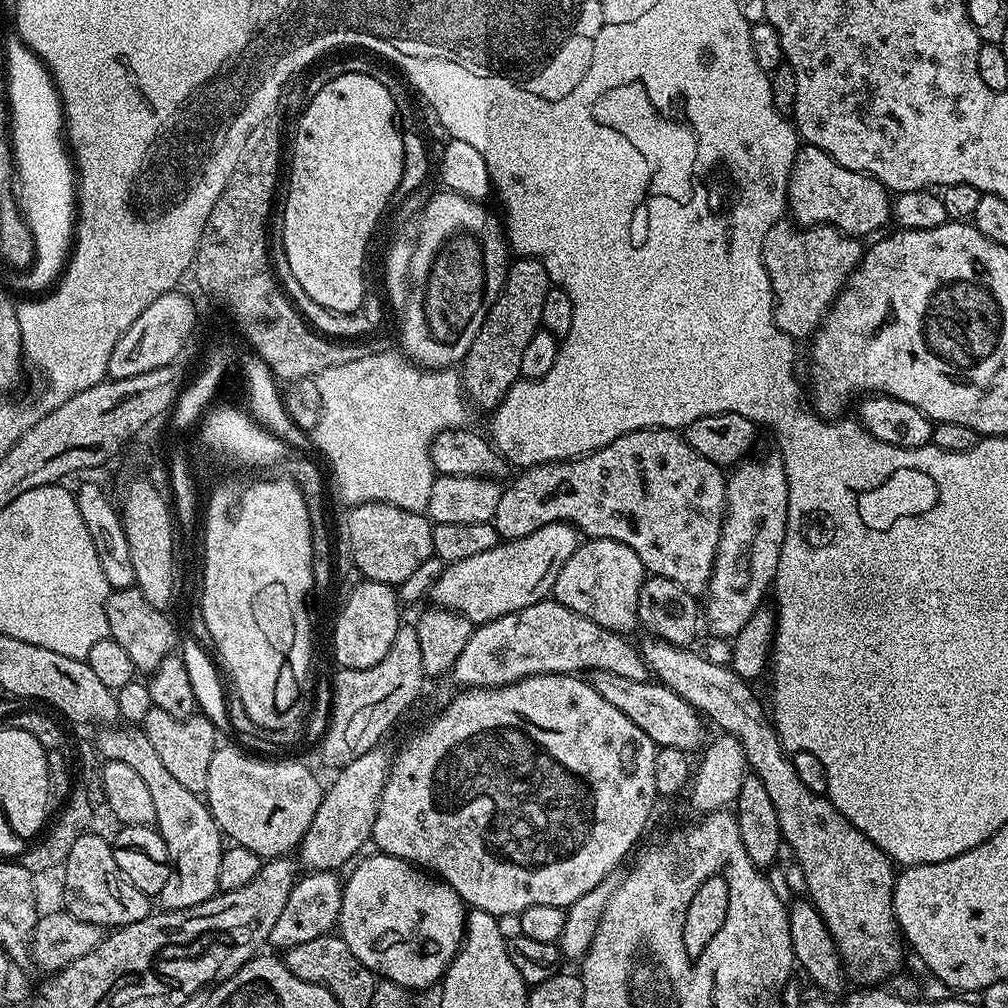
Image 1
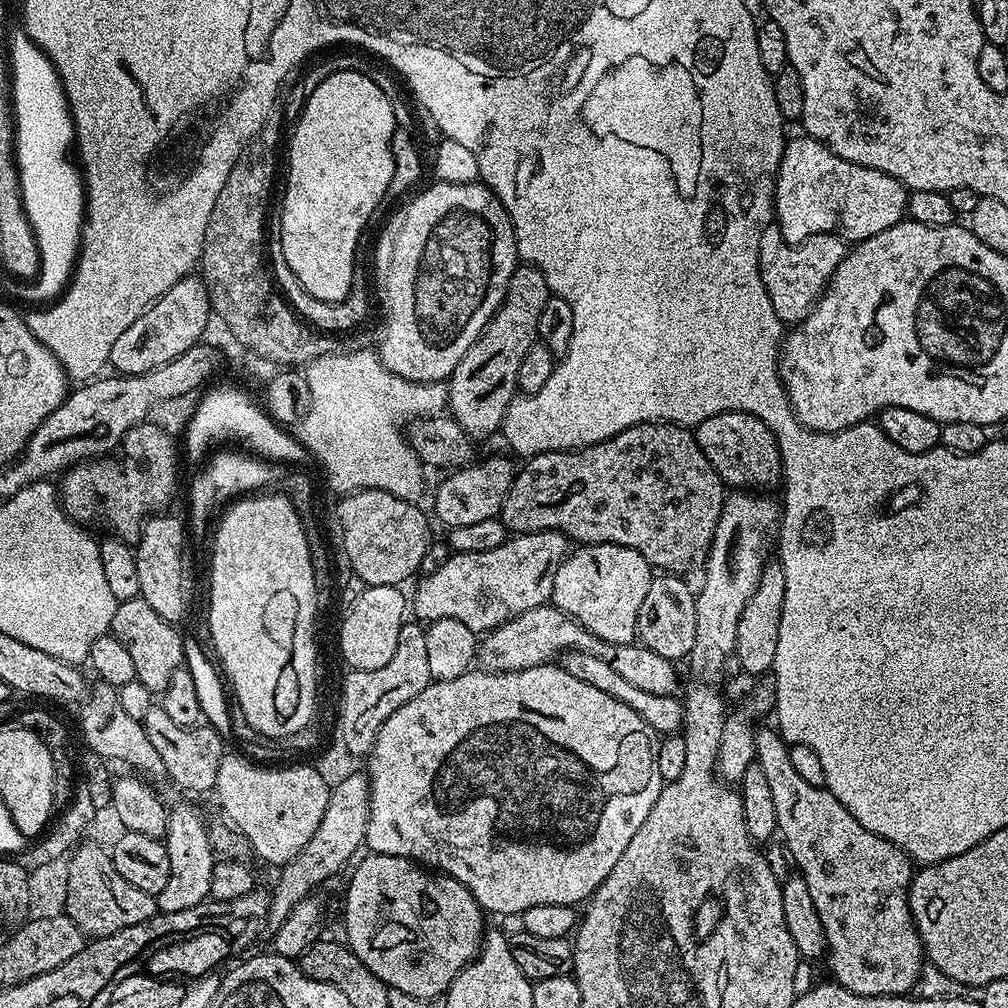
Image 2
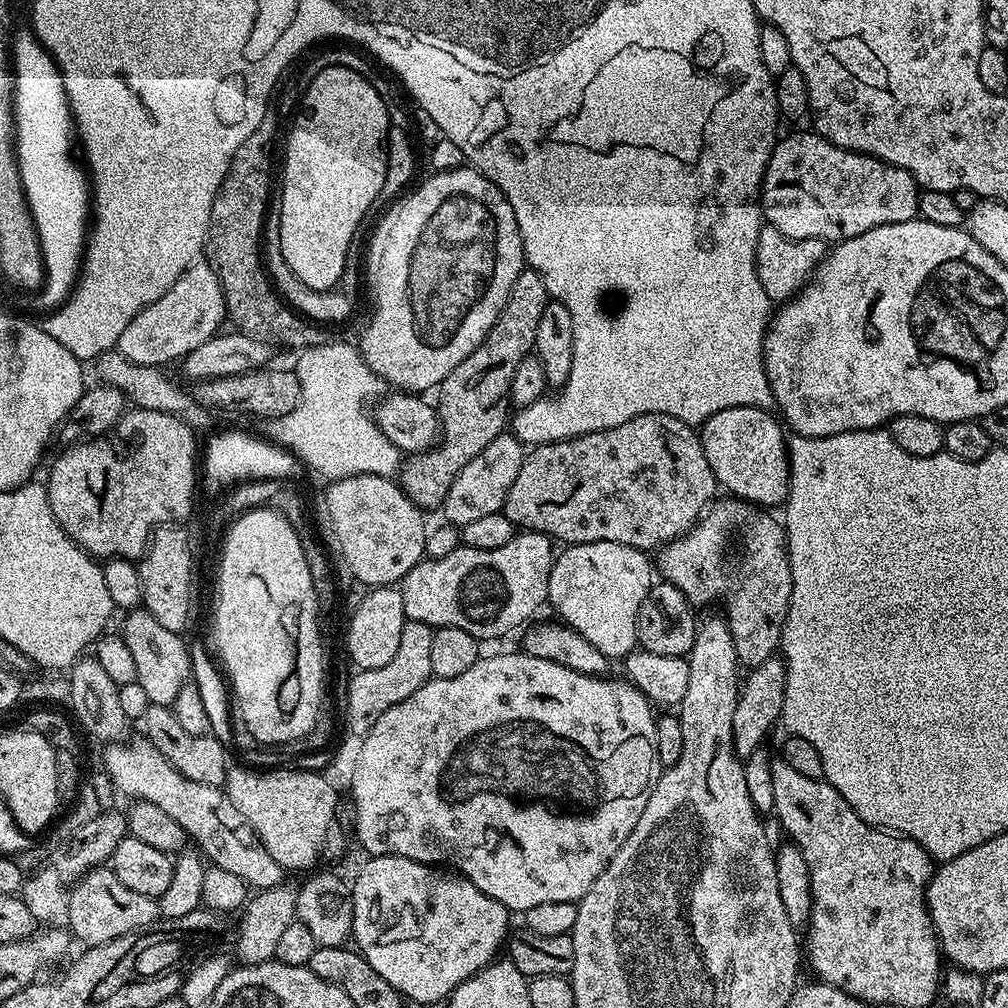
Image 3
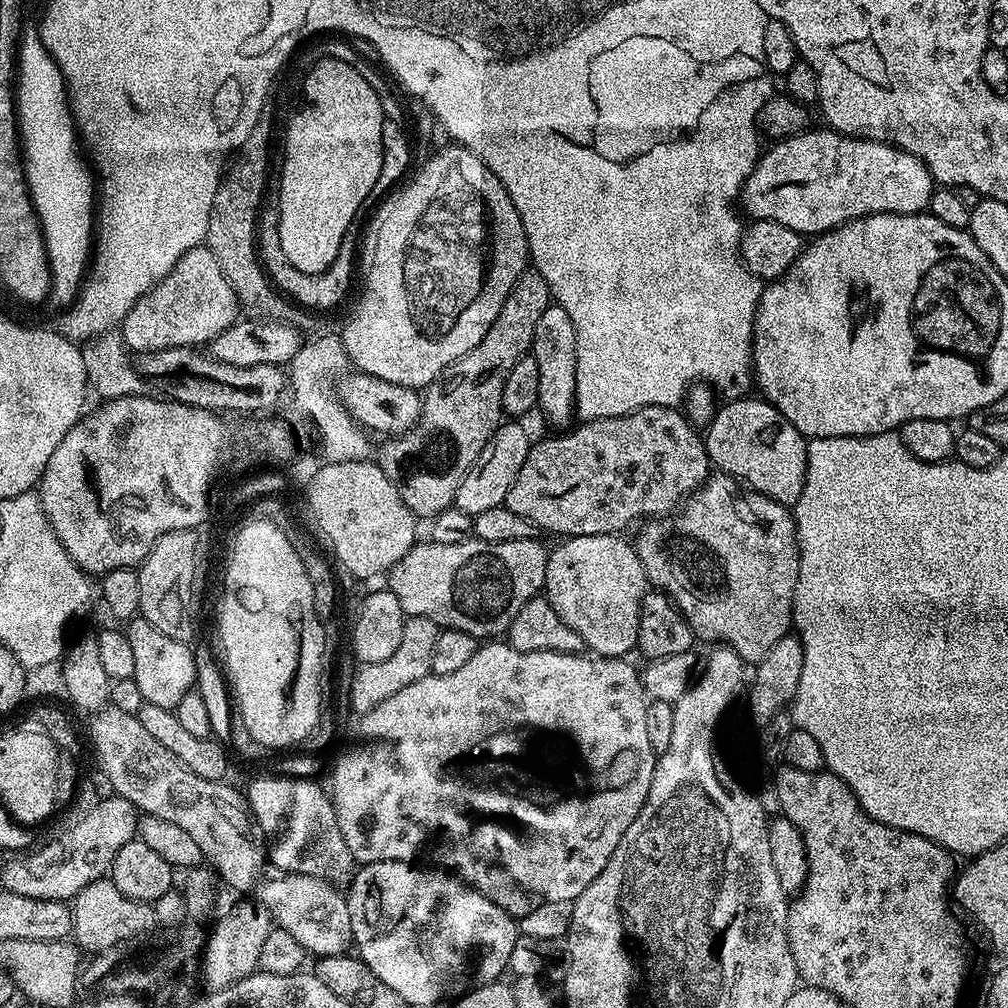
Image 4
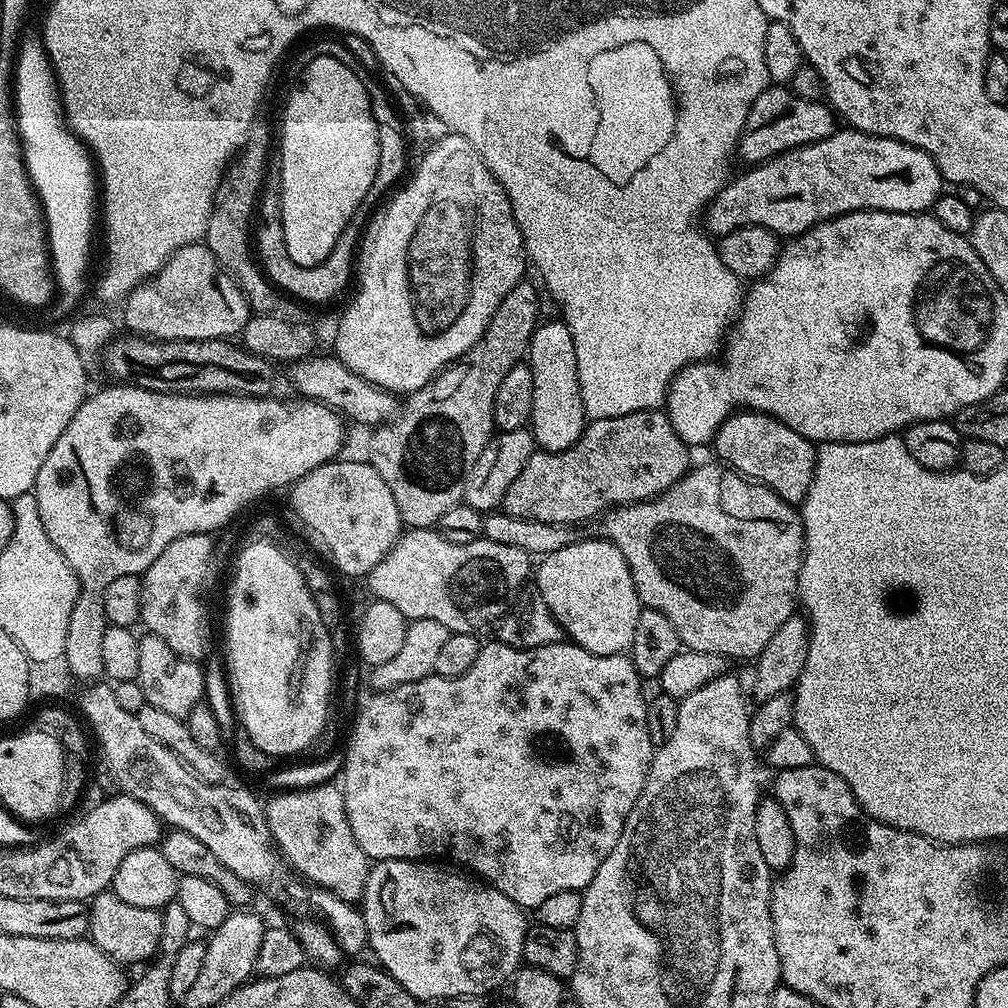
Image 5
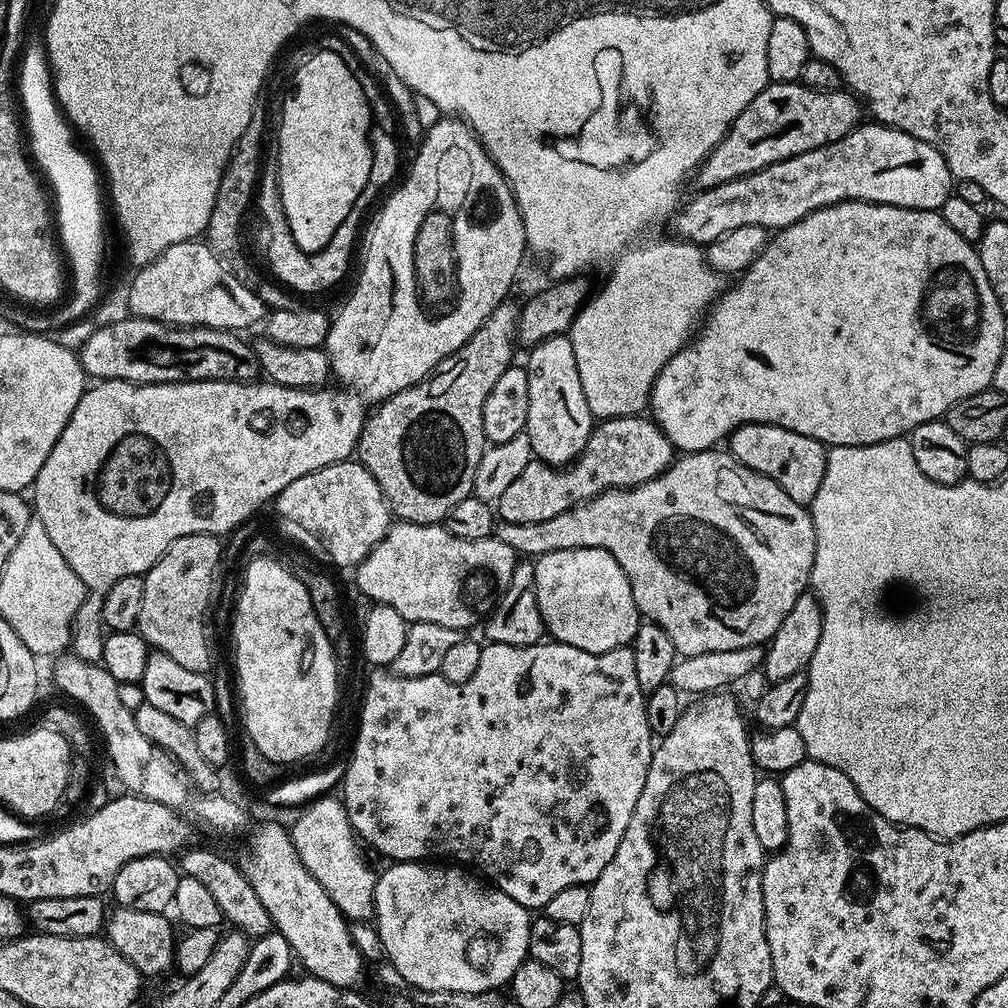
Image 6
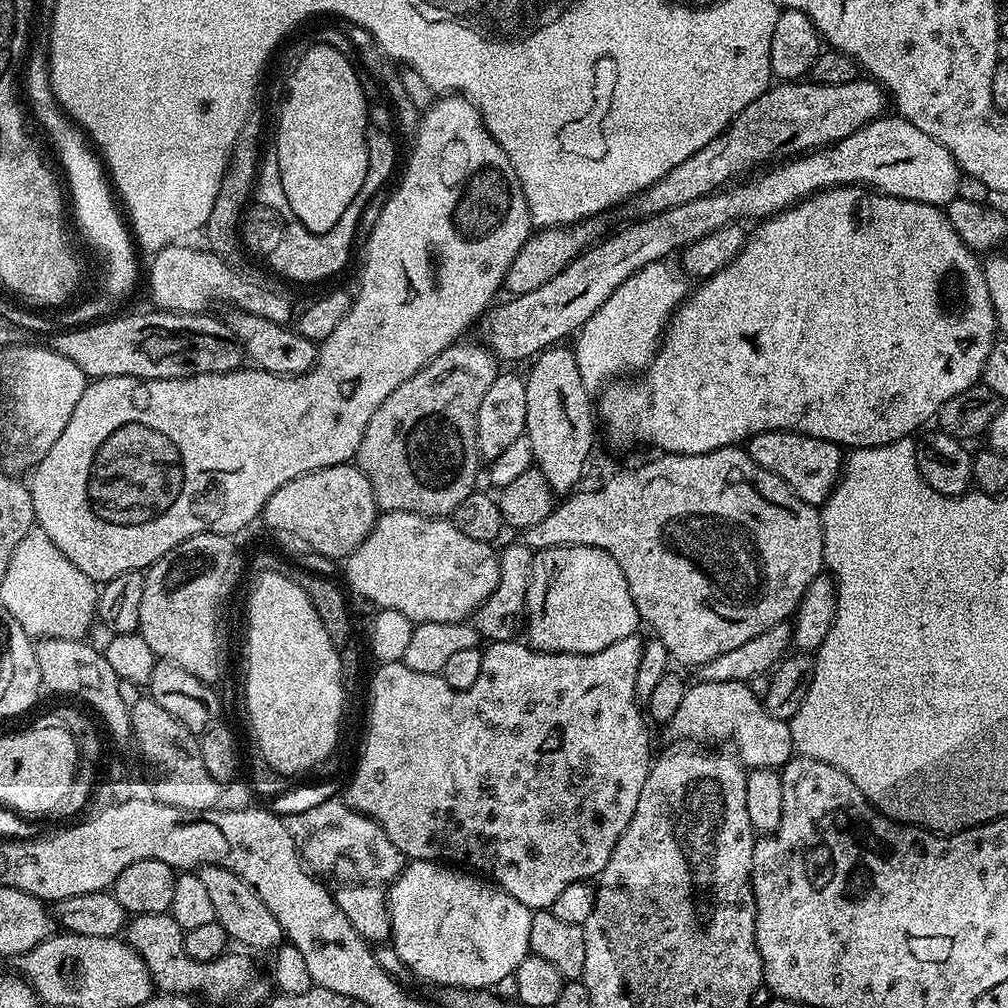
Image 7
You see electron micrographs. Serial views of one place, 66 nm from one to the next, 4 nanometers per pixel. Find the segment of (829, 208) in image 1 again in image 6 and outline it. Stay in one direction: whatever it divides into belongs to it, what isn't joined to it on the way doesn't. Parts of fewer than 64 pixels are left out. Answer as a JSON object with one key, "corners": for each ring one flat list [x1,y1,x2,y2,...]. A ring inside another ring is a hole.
{"corners":[[861,122,846,138,838,138,838,142,806,150,806,154,794,154,794,158,774,162,749,176,697,191,693,200,685,199,672,213,670,229,677,240,707,246,726,234,726,230,738,230,738,226,779,230,822,206,843,200,934,212,953,192,953,174,937,148,897,128]]}

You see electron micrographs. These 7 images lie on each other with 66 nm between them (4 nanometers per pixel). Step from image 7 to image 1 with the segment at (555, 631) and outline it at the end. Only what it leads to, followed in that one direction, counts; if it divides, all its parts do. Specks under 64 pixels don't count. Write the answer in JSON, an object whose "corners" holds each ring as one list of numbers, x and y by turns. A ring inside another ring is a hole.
{"corners":[[588,538,576,547,570,558,566,558,566,566,558,570,558,578,554,582,551,595,562,606,573,608,578,614,598,622,598,626,611,632,628,634,638,624,638,594,645,579,642,562,638,554,630,550,630,546,613,540]]}

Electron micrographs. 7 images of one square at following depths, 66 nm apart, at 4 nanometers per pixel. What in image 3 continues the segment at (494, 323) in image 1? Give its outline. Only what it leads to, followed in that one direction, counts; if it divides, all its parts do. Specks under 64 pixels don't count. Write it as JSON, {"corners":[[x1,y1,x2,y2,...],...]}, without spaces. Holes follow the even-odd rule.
{"corners":[[520,272,495,326,462,363,450,370,438,403,442,439,427,452,411,453,398,469,400,487,420,509,439,509,462,466,466,466,466,462,473,460,482,449,490,446,490,442,494,442,494,438,498,438,500,432,505,431,510,420,510,378,514,378,518,362,522,362,522,358,529,356,536,347,538,318,542,318,542,310,549,299,546,286,537,272]]}

